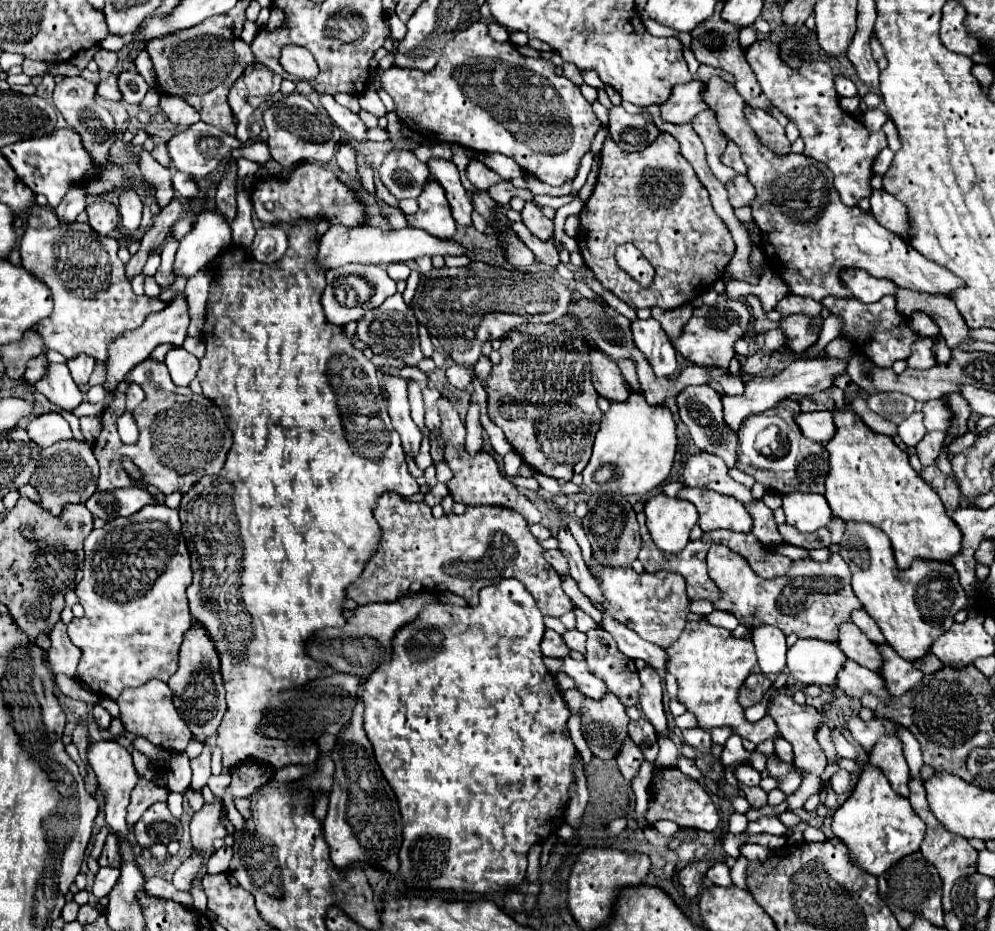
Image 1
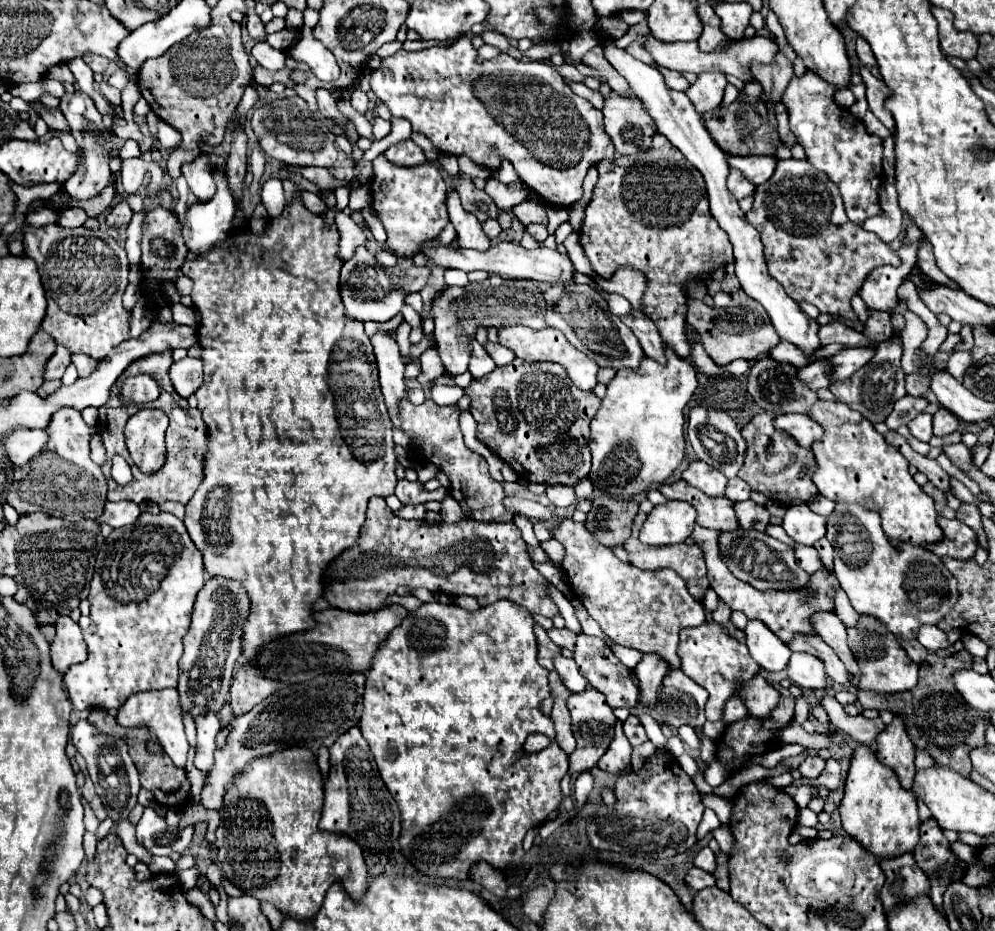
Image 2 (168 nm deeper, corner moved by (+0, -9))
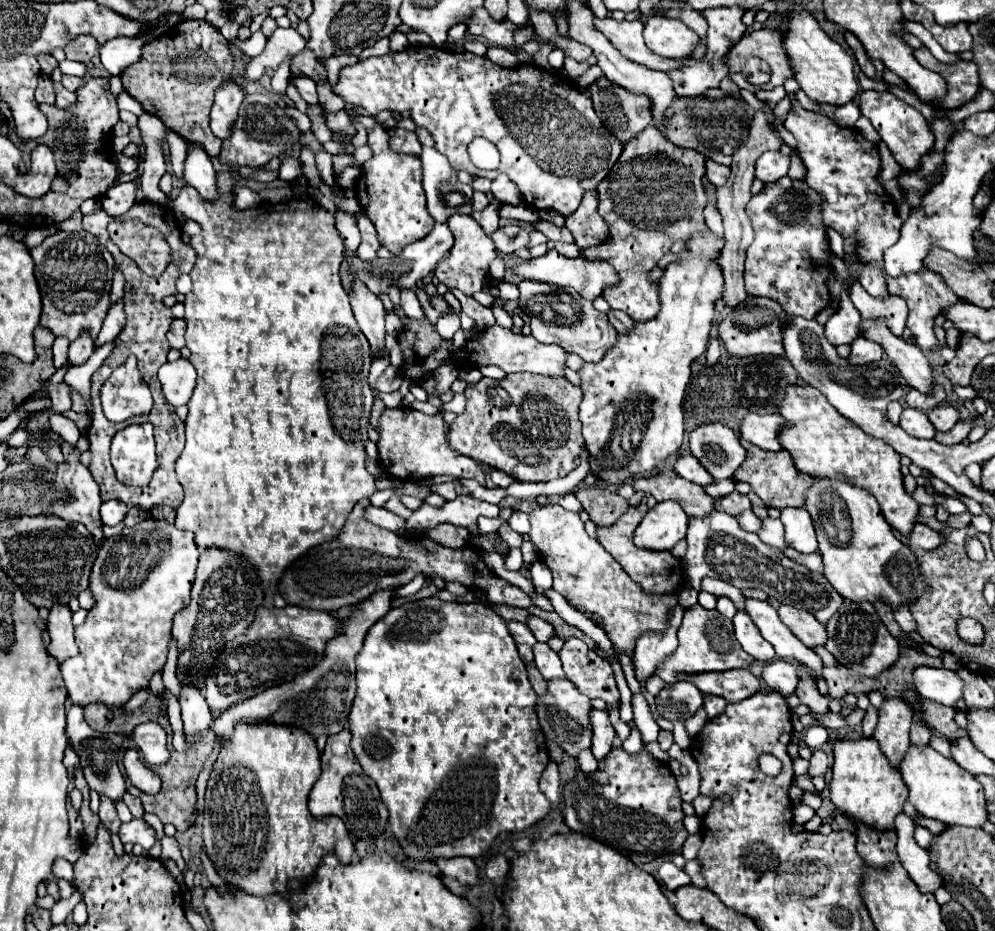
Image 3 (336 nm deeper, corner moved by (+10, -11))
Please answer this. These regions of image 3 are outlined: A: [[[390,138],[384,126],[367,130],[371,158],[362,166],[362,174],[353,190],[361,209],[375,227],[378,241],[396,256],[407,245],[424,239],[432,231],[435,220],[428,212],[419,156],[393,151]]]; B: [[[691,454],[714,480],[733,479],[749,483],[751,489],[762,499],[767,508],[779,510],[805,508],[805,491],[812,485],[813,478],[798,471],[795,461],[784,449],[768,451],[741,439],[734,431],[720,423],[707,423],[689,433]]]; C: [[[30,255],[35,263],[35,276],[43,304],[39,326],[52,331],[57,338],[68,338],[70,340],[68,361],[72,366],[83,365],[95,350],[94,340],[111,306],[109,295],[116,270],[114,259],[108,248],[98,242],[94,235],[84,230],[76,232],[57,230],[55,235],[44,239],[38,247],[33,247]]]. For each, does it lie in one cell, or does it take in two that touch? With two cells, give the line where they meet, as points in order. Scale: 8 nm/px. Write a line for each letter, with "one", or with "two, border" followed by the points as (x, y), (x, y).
A: one
B: two, border (741, 439), (739, 442), (746, 451), (746, 457), (734, 471), (733, 478)
C: two, border (93, 340), (84, 329), (70, 342)

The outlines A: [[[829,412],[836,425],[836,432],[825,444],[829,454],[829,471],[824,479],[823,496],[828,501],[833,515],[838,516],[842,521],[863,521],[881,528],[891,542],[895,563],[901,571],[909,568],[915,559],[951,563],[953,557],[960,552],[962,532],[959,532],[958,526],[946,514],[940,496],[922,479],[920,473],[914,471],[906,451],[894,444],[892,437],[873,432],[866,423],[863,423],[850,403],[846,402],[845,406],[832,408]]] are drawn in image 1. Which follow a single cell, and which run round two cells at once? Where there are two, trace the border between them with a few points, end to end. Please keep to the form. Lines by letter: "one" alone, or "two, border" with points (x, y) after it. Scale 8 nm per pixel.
A: one

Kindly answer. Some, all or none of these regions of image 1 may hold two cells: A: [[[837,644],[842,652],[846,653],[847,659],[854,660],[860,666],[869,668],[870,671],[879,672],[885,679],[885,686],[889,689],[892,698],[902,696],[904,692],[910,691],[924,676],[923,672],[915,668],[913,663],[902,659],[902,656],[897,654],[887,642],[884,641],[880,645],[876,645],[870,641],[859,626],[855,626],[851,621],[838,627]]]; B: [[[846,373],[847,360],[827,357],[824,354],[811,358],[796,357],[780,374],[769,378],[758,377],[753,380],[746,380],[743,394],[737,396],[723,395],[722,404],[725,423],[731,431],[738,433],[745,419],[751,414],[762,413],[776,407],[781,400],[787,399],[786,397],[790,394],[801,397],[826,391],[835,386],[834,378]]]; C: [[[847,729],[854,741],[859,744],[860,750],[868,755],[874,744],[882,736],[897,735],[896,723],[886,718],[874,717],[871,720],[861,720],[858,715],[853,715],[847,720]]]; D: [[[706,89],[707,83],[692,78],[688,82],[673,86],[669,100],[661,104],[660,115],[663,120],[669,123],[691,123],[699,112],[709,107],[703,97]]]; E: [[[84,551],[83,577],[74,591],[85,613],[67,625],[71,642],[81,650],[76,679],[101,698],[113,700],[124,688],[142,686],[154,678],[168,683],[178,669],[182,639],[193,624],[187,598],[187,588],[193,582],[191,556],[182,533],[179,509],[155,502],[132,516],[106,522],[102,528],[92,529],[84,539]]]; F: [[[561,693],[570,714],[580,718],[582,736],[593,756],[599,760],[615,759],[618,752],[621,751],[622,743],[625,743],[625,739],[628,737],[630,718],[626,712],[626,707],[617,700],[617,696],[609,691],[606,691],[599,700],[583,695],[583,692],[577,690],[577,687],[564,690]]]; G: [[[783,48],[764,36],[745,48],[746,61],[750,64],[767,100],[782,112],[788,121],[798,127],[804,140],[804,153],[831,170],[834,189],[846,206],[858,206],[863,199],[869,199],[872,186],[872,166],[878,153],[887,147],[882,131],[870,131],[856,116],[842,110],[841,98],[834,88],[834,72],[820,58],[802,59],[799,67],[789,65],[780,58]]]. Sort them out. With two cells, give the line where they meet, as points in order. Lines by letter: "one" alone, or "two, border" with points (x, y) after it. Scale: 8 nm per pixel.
A: two, border (877, 645), (877, 650), (882, 658), (880, 671)
B: one
C: one
D: one
E: one
F: one
G: one

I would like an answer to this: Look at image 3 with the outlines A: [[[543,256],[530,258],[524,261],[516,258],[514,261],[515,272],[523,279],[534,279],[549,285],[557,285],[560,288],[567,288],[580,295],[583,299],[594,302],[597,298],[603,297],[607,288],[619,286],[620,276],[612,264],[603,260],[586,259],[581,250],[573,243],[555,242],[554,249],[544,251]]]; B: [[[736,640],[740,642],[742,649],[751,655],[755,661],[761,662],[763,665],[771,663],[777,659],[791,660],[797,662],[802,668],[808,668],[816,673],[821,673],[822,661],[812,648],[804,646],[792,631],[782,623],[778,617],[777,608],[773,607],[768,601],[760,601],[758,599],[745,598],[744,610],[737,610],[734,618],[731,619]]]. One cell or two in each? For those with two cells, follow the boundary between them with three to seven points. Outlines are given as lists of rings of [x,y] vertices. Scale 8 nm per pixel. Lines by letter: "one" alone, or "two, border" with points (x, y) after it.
A: two, border (554, 248), (557, 252), (569, 257), (581, 254)
B: two, border (742, 610), (759, 630), (759, 633), (771, 645), (778, 658)

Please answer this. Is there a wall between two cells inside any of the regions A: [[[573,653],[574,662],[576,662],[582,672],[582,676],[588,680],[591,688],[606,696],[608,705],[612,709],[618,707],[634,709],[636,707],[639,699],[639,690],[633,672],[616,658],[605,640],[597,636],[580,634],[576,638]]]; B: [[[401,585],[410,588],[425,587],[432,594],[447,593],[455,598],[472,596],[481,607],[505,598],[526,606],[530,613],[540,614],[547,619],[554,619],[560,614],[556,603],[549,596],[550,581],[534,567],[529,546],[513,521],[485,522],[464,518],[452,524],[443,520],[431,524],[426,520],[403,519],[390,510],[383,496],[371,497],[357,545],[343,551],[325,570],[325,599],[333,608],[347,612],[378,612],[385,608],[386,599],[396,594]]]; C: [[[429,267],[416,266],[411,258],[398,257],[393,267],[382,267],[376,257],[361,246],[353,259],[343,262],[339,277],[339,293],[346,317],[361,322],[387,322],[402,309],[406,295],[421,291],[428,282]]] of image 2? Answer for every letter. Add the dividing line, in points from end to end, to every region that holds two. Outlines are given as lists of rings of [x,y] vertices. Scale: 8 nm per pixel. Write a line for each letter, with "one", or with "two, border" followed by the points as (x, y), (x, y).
A: one
B: one
C: one

